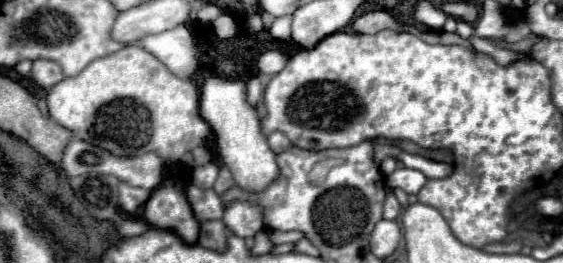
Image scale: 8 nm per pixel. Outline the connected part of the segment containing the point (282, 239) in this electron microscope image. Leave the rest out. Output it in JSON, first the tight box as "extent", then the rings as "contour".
{"extent":[268,230,304,244],"contour":[[[272,230],[268,232],[268,236],[274,244],[294,244],[300,238],[304,238],[302,232],[272,232]]]}

